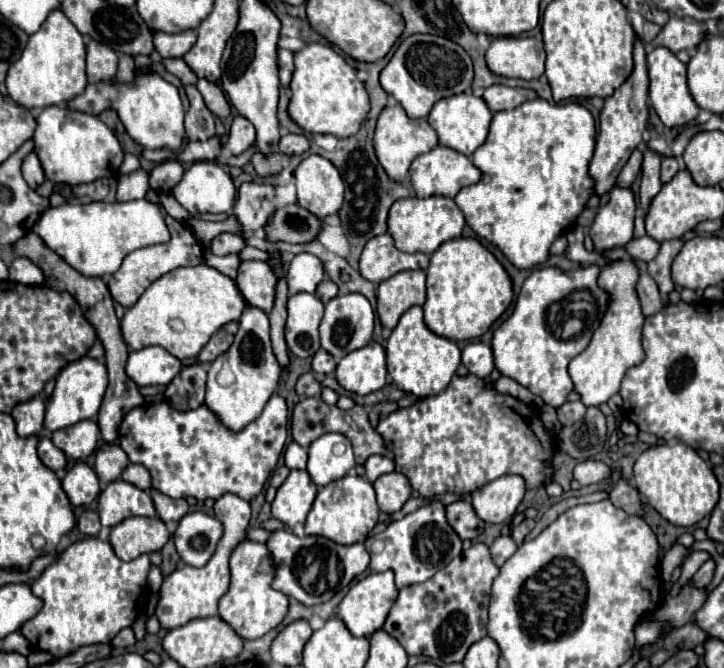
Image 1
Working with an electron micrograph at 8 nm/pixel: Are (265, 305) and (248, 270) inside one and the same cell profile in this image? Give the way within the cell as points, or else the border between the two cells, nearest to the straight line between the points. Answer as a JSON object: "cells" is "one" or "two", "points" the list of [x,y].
{"cells":"one","points":[[253,294]]}

